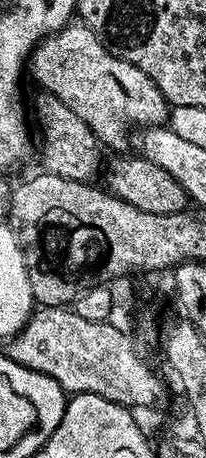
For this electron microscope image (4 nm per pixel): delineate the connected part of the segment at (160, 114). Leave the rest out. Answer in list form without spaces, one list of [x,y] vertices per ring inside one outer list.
[[[81,22],[65,24],[58,32],[45,36],[30,54],[28,72],[34,75],[36,83],[42,84],[38,86],[60,98],[79,118],[84,118],[107,149],[125,149],[122,147],[130,128],[158,126],[168,116],[166,99],[156,82],[140,66],[132,66],[132,62],[112,54],[101,38]]]

